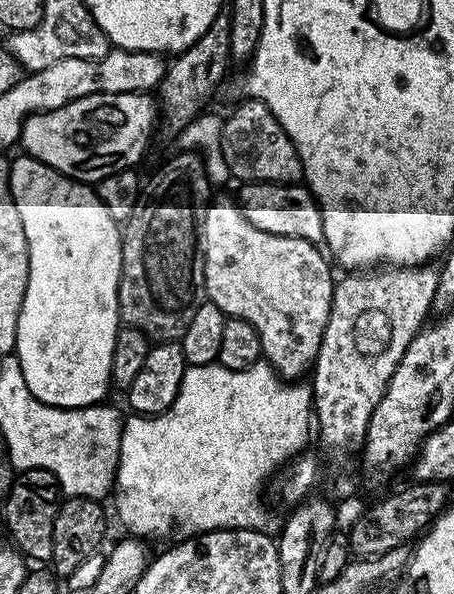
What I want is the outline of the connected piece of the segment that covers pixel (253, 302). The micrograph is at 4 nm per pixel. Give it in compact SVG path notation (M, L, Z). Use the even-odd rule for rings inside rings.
M217 201L205 208L199 246L205 259L208 302L219 305L226 317L255 325L264 362L282 379L297 381L308 376L314 369L332 307L335 276L326 252L305 239L263 233L243 217L236 202Z

